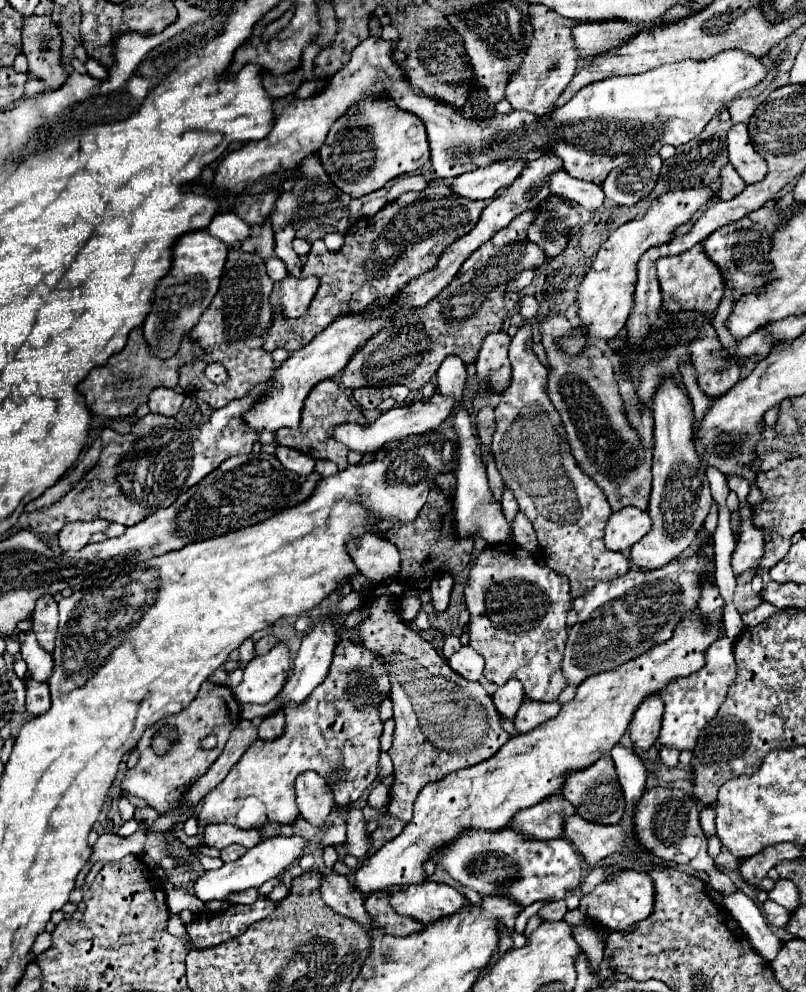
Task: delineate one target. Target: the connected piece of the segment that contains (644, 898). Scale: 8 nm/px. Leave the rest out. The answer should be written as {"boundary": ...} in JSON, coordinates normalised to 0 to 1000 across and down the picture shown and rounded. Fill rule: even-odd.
{"boundary":[[[777,877],[764,883],[752,885],[747,891],[742,891],[730,903],[722,903],[720,907],[720,919],[725,919],[730,925],[744,929],[754,938],[769,938],[774,940],[784,931],[799,927],[809,919],[811,911],[811,893],[804,881]]]}

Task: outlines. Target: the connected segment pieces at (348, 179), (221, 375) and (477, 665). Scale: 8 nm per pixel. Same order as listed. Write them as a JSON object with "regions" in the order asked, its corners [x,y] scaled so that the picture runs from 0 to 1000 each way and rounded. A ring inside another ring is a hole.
{"regions":[[[[452,97],[417,125],[412,125],[404,143],[397,149],[397,161],[419,192],[444,200],[479,188],[481,181],[514,173],[533,161],[526,123],[511,113],[501,113],[481,97]]],[[[258,367],[258,371],[253,373],[253,377],[256,377],[256,381],[261,381],[268,387],[275,387],[278,383],[283,383],[283,375],[278,375],[278,371],[268,369],[268,367]]],[[[573,651],[566,659],[556,663],[556,671],[563,673],[563,677],[576,681],[578,685],[593,685],[600,675],[600,663],[591,659],[583,651]]]]}

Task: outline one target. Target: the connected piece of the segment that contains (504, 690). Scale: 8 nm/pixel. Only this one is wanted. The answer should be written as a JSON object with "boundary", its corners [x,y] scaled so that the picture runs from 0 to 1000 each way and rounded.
{"boundary":[[[630,685],[628,690],[618,692],[618,696],[610,700],[610,706],[613,706],[618,718],[635,726],[638,720],[643,718],[643,714],[645,714],[645,708],[650,706],[645,685]]]}

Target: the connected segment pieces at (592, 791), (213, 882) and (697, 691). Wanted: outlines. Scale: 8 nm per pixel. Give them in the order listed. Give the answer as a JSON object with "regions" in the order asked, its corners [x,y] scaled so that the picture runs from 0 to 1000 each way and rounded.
{"regions":[[[[747,762],[742,768],[730,772],[727,776],[717,776],[702,782],[702,790],[697,794],[697,800],[705,808],[710,808],[717,817],[717,821],[725,827],[742,829],[742,831],[767,831],[774,823],[777,808],[772,794],[767,790],[767,782],[762,776],[762,768],[757,762]]],[[[340,843],[340,845],[325,847],[320,853],[310,855],[298,867],[283,869],[270,877],[256,877],[253,883],[248,883],[241,889],[241,901],[256,911],[263,907],[280,907],[285,901],[300,899],[300,897],[313,895],[313,893],[323,895],[330,887],[357,877],[382,855],[385,855],[382,847],[377,847],[375,843]]],[[[893,641],[873,659],[876,669],[871,675],[861,677],[859,681],[841,683],[839,688],[831,688],[826,694],[821,694],[819,702],[824,708],[824,724],[821,734],[814,744],[814,756],[821,754],[839,754],[839,756],[859,756],[864,752],[864,746],[868,738],[878,732],[878,728],[888,722],[893,716],[903,692],[913,683],[913,669],[911,669],[911,657],[908,657],[908,645],[903,641]]]]}

